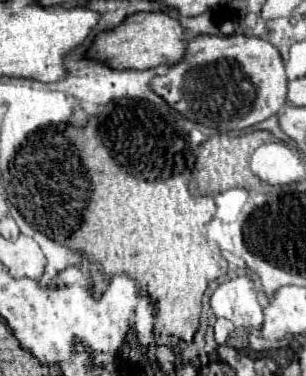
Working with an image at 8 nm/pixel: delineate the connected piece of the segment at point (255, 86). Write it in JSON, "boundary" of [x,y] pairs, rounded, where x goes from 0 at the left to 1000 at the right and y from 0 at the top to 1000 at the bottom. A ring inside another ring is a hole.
{"boundary":[[[647,93],[608,120],[608,141],[582,173],[562,173],[542,199],[510,199],[490,215],[490,237],[523,253],[569,295],[582,295],[614,322],[712,343],[712,348],[778,348],[824,338],[935,274],[941,210],[928,194],[928,168],[908,130],[850,98],[804,93]]]}

